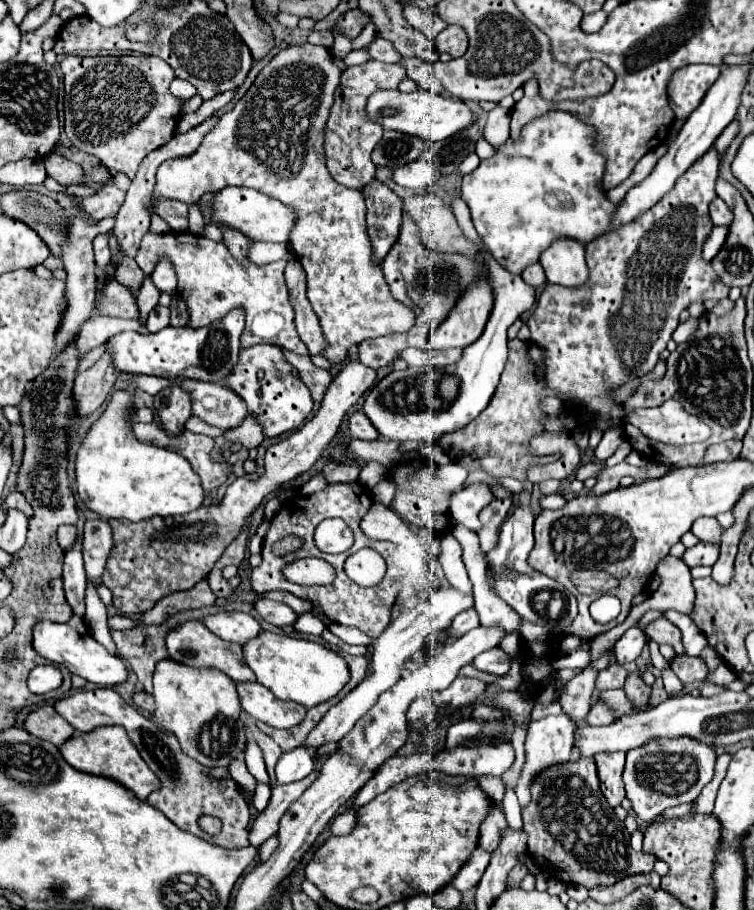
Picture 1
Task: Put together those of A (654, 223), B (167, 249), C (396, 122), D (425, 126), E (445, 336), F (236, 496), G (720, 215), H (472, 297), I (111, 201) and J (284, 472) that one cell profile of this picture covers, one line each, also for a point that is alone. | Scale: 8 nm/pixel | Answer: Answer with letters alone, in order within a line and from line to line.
A
B
C D
E H
F J
G
I

